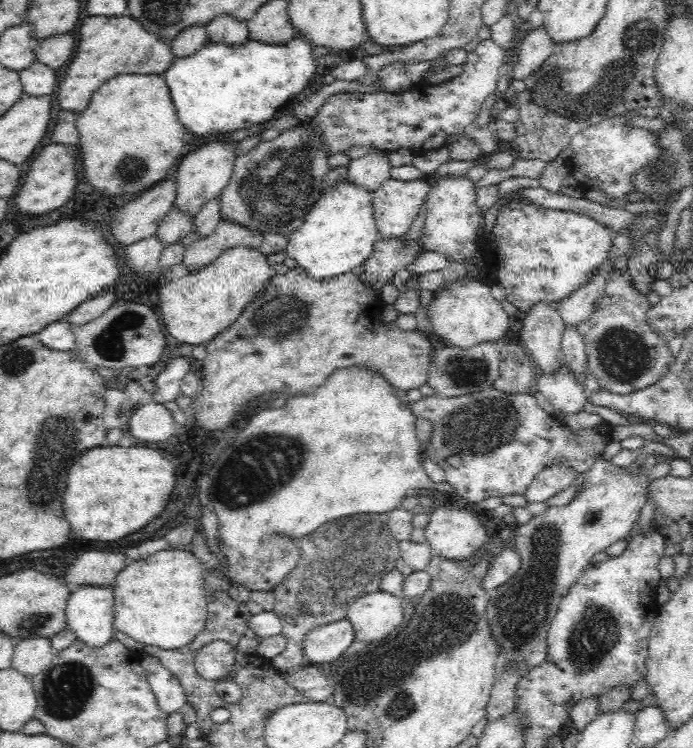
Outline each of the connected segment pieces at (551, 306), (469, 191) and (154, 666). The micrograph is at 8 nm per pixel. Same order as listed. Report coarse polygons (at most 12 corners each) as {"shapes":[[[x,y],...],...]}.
{"shapes":[[[555,303],[526,311],[520,342],[544,374],[559,370],[565,326]],[[469,176],[428,177],[424,252],[473,261],[484,214]],[[148,654],[140,661],[164,714],[187,701],[181,682]]]}

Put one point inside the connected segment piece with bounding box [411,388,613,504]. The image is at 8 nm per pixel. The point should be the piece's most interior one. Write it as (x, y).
(504, 439)

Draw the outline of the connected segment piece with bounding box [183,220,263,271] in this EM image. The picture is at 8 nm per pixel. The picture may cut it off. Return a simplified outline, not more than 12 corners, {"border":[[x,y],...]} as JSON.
{"border":[[222,222],[186,247],[188,271],[207,266],[232,247],[258,249],[263,235]]}

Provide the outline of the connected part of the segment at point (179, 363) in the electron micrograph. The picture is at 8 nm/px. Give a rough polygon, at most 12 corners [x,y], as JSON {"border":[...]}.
{"border":[[182,354],[172,358],[155,380],[152,400],[162,404],[182,393],[184,376],[196,361]]}

